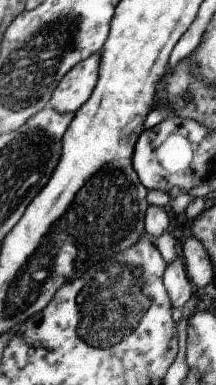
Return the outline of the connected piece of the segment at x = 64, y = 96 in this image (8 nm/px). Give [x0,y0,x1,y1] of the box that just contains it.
[48,53,99,114]

